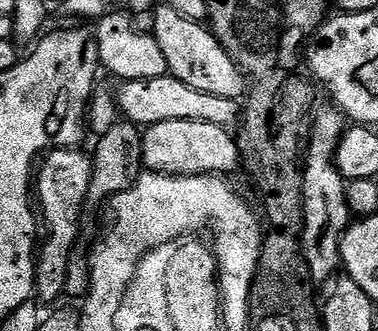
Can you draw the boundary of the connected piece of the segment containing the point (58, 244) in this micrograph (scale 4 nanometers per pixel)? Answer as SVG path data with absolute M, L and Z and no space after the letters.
M54 148L41 161L36 176L36 198L49 234L38 250L35 297L43 304L54 303L66 288L72 250L80 234L80 218L93 176L92 158L78 148Z

